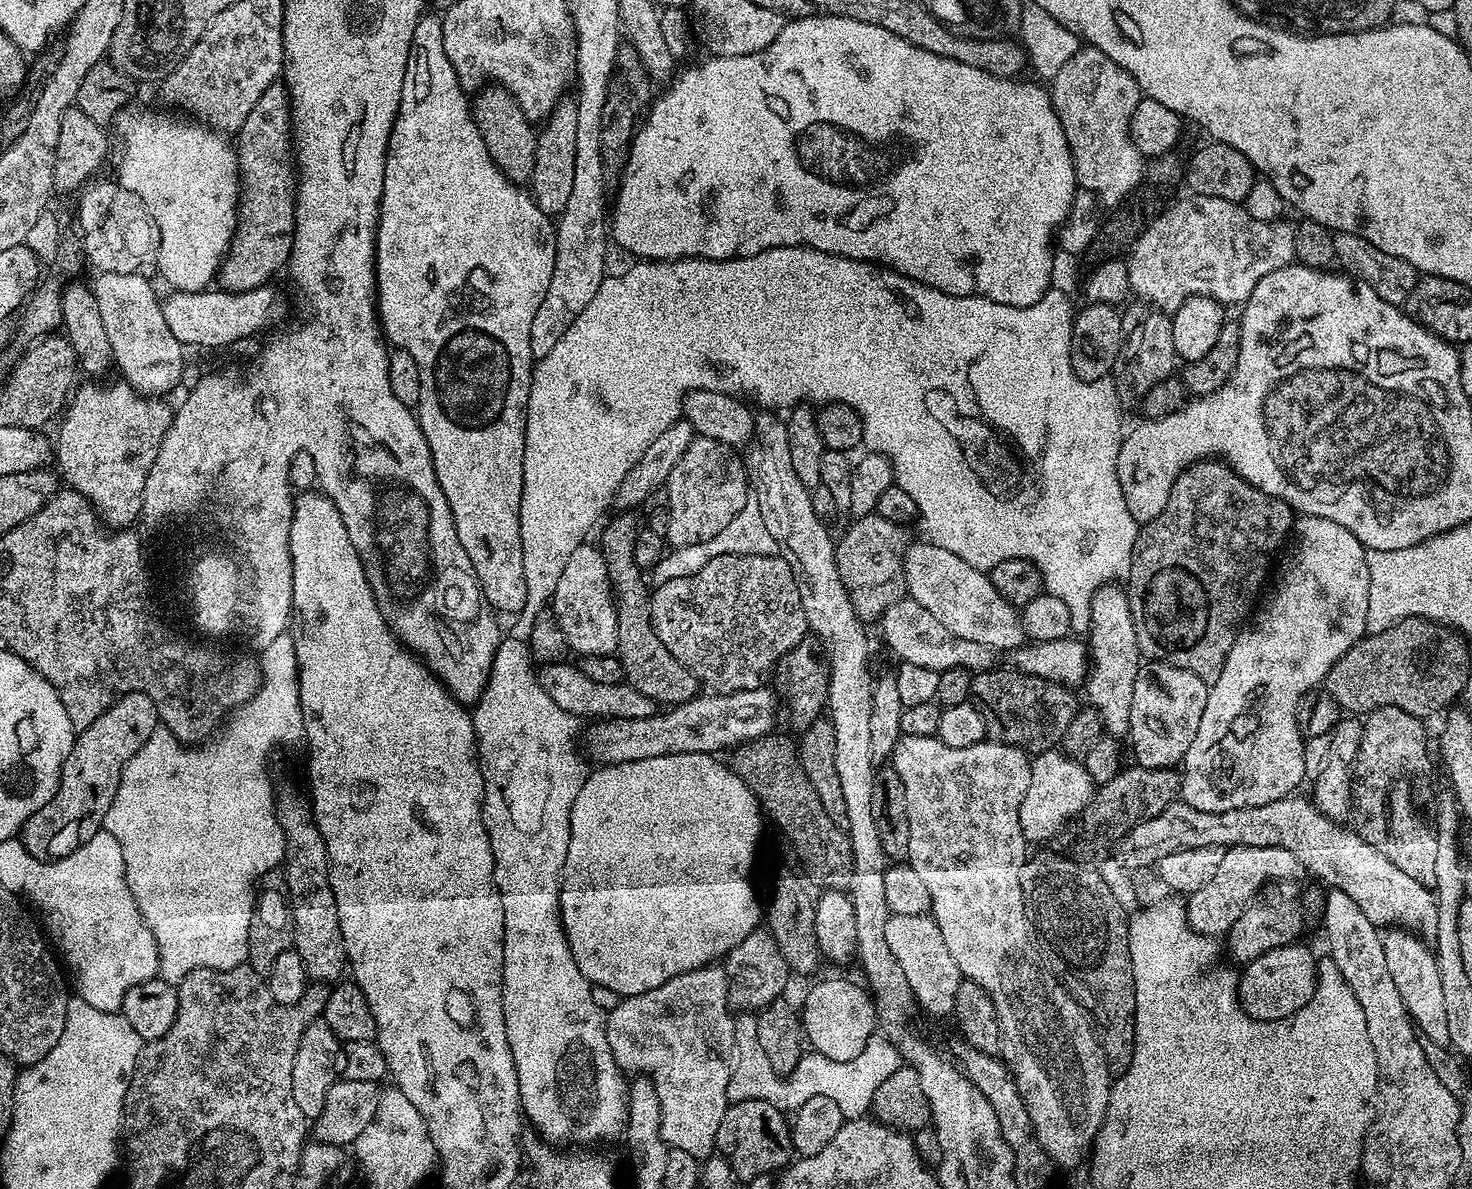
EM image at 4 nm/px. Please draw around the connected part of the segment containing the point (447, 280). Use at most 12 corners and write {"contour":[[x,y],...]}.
{"contour":[[421,16],[376,224],[454,530],[526,602],[530,326],[556,225]]}

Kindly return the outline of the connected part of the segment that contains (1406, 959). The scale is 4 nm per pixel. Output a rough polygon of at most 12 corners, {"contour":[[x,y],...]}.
{"contour":[[1399,926],[1386,966],[1424,1040],[1450,1045],[1435,951]]}

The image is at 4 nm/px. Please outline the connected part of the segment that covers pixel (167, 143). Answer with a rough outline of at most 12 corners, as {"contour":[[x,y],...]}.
{"contour":[[128,110],[116,176],[160,231],[169,289],[202,292],[236,234],[221,133]]}

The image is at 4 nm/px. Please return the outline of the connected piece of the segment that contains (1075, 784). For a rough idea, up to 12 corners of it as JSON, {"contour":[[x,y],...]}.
{"contour":[[1079,759],[1032,760],[1020,807],[1025,841],[1048,840],[1092,801]]}

